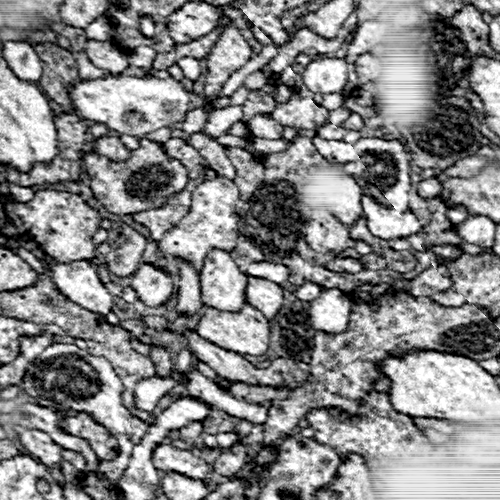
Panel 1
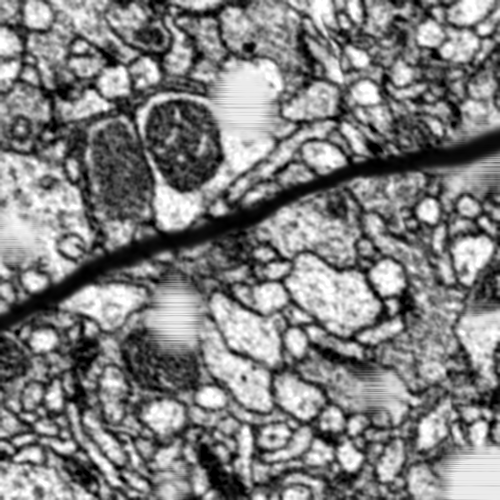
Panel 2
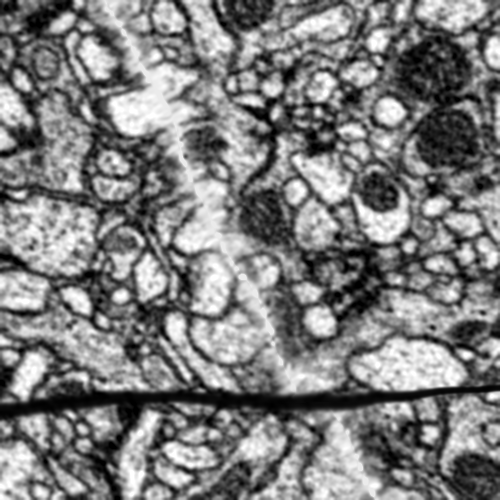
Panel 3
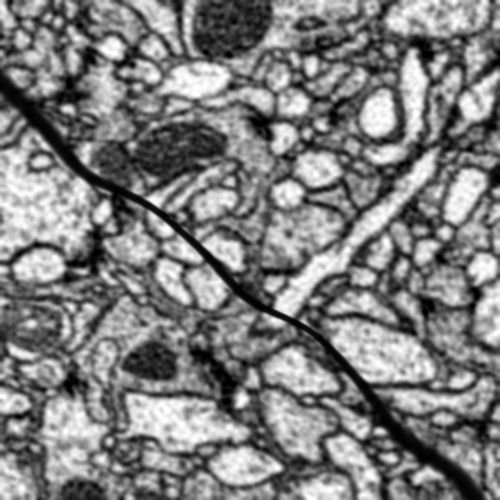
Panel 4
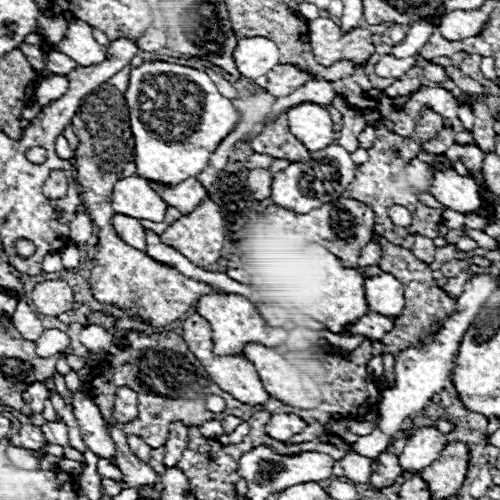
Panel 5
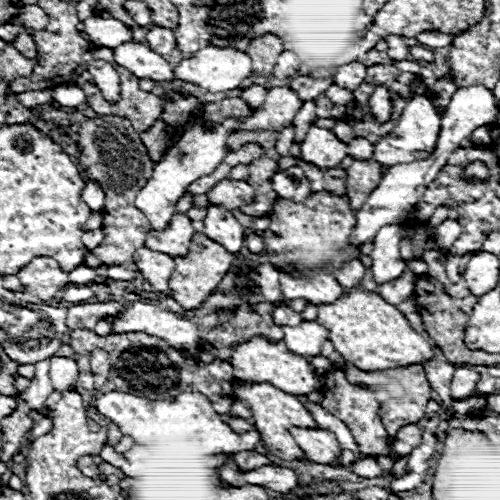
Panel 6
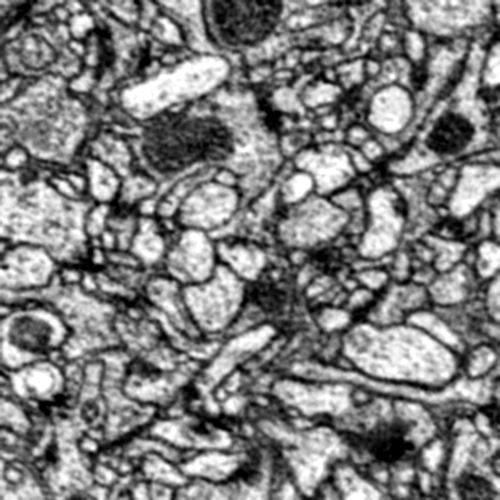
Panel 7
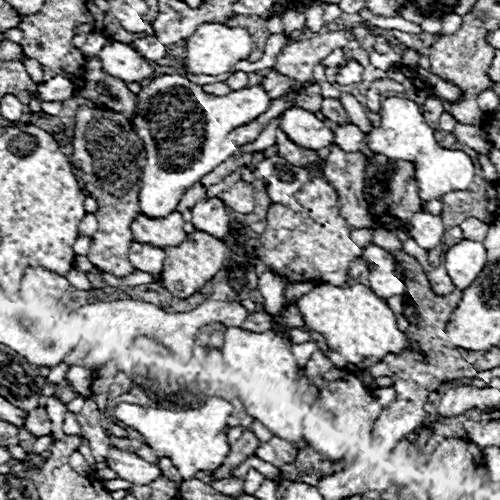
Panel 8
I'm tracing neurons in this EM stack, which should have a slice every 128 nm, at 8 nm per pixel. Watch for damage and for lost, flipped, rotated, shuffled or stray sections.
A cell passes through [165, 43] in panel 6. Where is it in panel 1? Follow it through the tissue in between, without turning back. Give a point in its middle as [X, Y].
[196, 19]

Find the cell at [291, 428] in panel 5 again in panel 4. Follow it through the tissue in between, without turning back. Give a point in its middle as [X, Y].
[181, 425]

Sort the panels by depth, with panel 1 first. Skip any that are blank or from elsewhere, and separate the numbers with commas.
1, 3, 7, 4, 6, 8, 2, 5

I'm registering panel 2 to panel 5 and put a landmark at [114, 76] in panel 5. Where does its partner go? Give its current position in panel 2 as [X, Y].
[123, 102]

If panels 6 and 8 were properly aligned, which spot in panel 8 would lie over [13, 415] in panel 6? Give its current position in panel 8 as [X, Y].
[28, 425]

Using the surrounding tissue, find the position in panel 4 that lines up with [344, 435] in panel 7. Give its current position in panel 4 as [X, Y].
[354, 424]

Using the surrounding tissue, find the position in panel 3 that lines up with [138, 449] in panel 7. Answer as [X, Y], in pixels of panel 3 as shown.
[142, 444]

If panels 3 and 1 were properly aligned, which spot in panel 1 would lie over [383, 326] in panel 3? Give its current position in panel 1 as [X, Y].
[394, 326]

